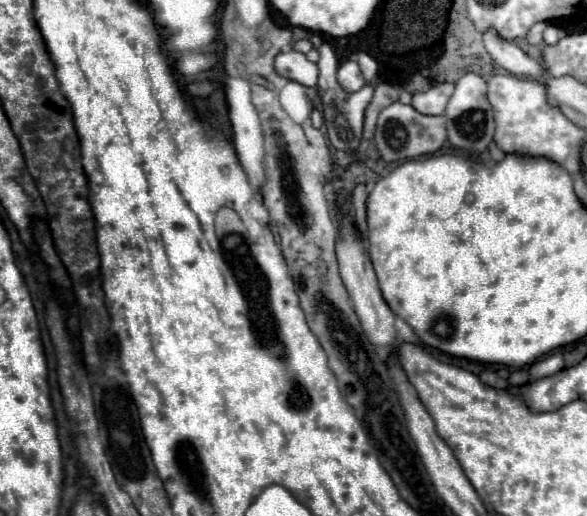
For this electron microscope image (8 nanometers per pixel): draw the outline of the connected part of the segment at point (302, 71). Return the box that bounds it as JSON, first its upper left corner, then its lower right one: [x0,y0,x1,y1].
[275,50,317,86]

